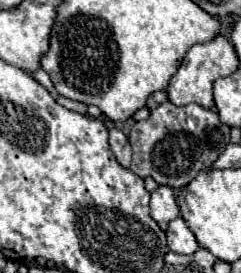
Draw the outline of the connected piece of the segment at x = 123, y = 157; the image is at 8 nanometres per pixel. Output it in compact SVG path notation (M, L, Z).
M110 129L110 149L120 165L128 167L132 161L132 149L128 143L128 137L120 129Z

